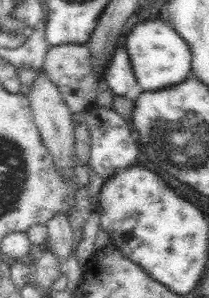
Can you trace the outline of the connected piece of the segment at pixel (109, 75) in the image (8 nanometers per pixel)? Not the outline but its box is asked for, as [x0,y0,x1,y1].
[103,42,137,95]

